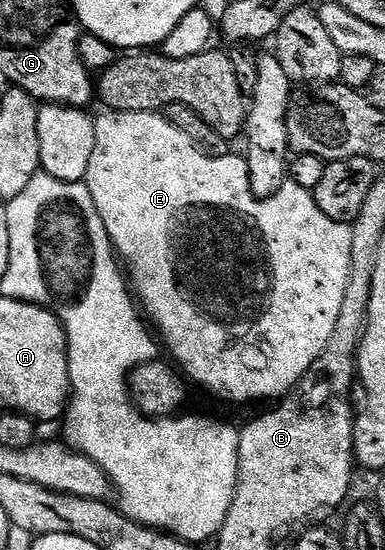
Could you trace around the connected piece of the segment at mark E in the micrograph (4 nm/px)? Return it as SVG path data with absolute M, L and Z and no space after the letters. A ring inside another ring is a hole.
M106 110L103 111L103 113L102 117L98 116L94 121L95 145L92 149L92 158L89 159L84 183L88 186L88 190L92 194L92 202L96 202L96 210L100 210L100 218L104 218L104 226L108 230L110 241L114 244L114 251L120 257L121 263L128 273L128 280L132 285L133 295L136 297L141 311L148 317L148 320L148 315L150 315L151 321L149 320L149 323L153 325L156 332L156 327L158 327L159 333L157 332L157 335L160 337L160 340L160 335L162 335L163 341L161 340L161 343L164 345L164 348L164 343L166 343L167 350L174 355L174 357L172 357L173 363L177 365L191 381L194 379L200 387L207 388L212 395L219 396L222 400L231 400L234 404L246 404L249 400L270 400L269 402L274 402L288 395L289 392L293 392L294 389L298 387L299 382L305 378L306 371L316 362L316 358L320 358L324 346L328 346L328 338L332 338L332 330L336 330L336 318L340 318L340 305L344 303L344 290L348 290L348 274L352 266L351 225L341 224L332 218L328 218L328 214L324 214L324 210L320 210L320 206L315 202L313 191L293 182L282 184L280 190L276 190L276 194L272 194L266 200L258 200L250 189L250 171L248 170L245 159L243 159L241 155L209 156L208 154L204 154L190 141L188 134L176 130L176 126L172 126L172 122L168 122L162 112L111 112Z

